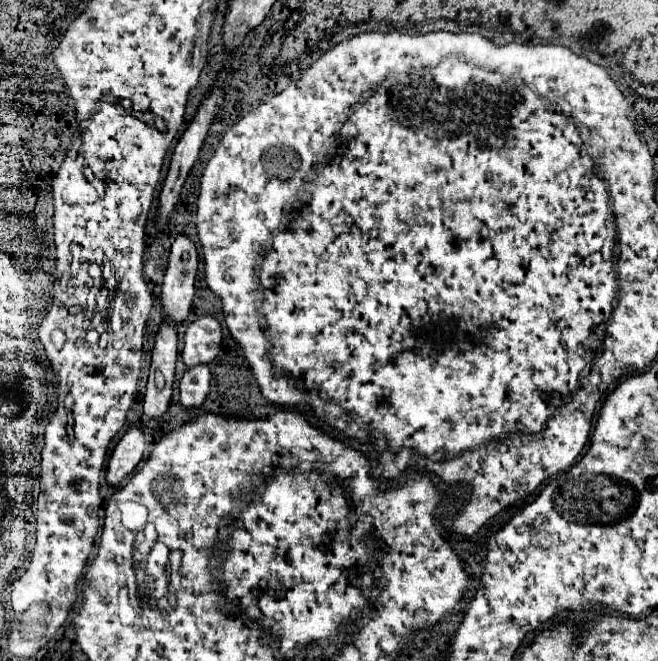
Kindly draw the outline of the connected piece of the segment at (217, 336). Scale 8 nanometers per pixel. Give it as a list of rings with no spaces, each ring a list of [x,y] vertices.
[[[200,315],[184,333],[182,359],[188,367],[210,363],[222,345],[222,327],[214,315]]]

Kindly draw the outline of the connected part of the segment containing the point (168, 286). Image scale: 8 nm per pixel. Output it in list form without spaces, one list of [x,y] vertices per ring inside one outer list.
[[[180,233],[172,243],[168,269],[160,293],[164,305],[164,317],[174,321],[176,325],[180,325],[188,317],[194,297],[196,271],[198,271],[196,245],[188,235]]]

